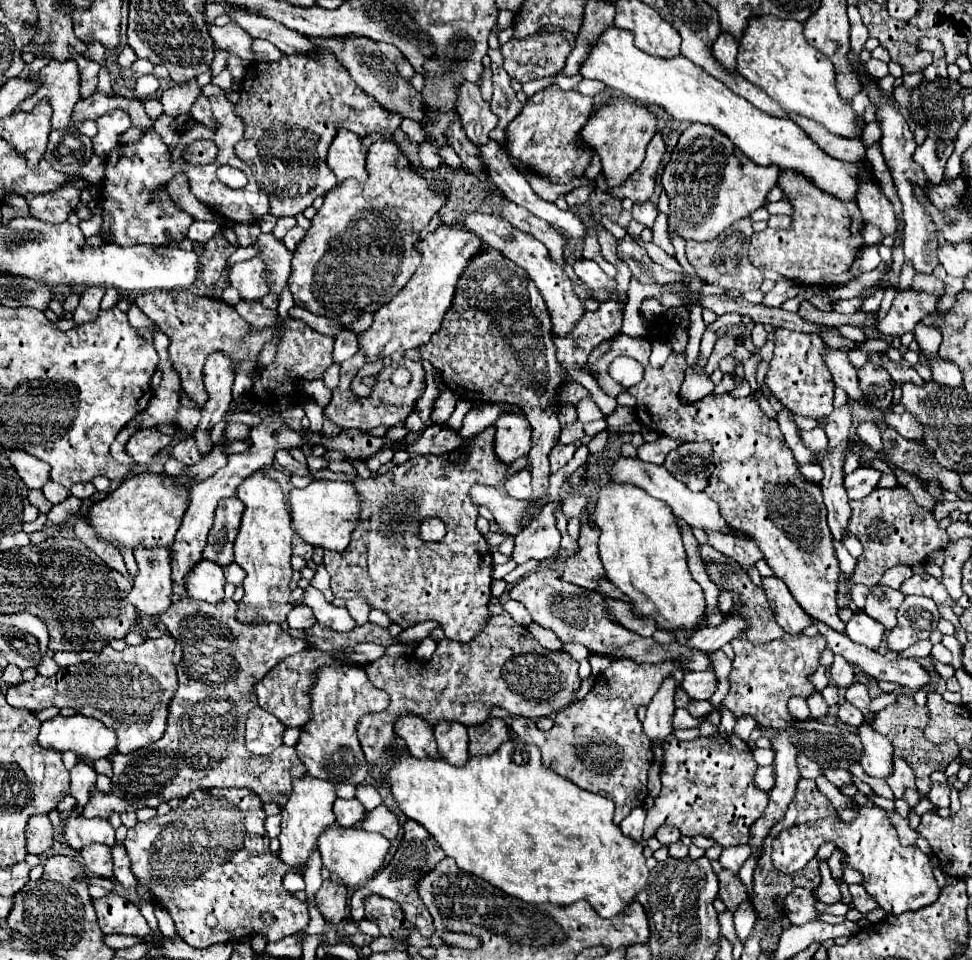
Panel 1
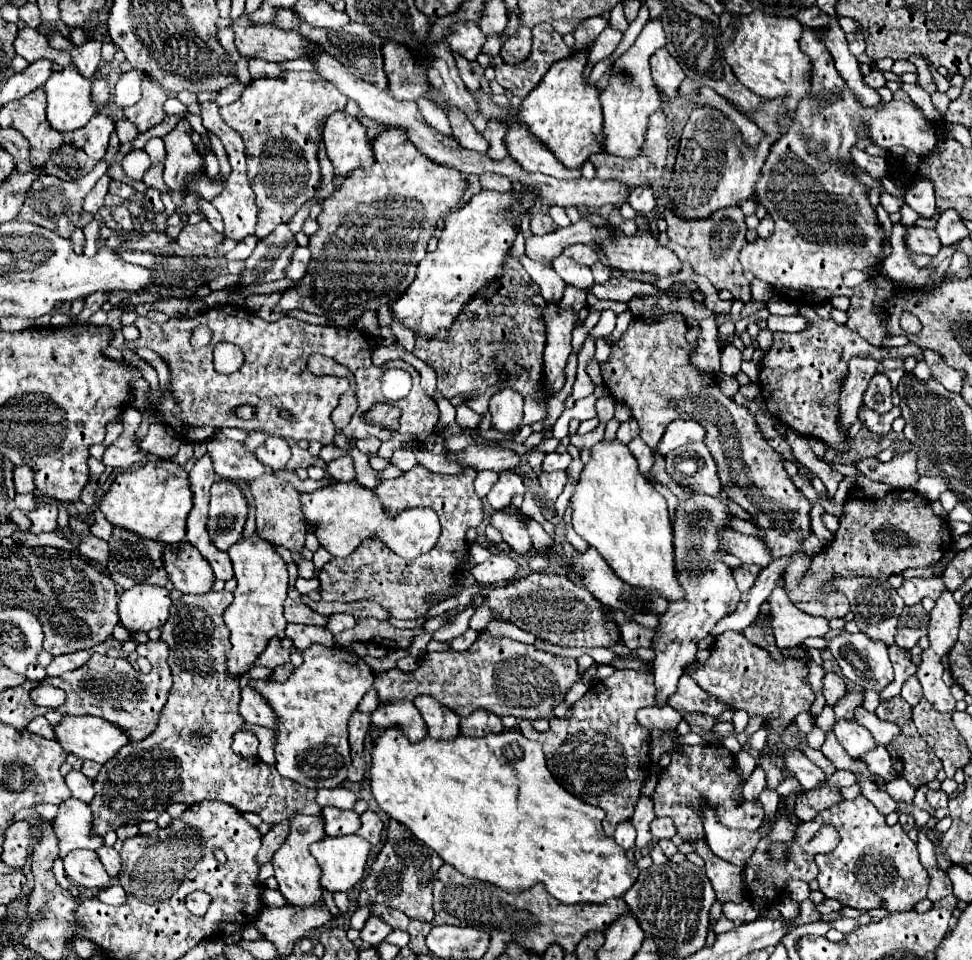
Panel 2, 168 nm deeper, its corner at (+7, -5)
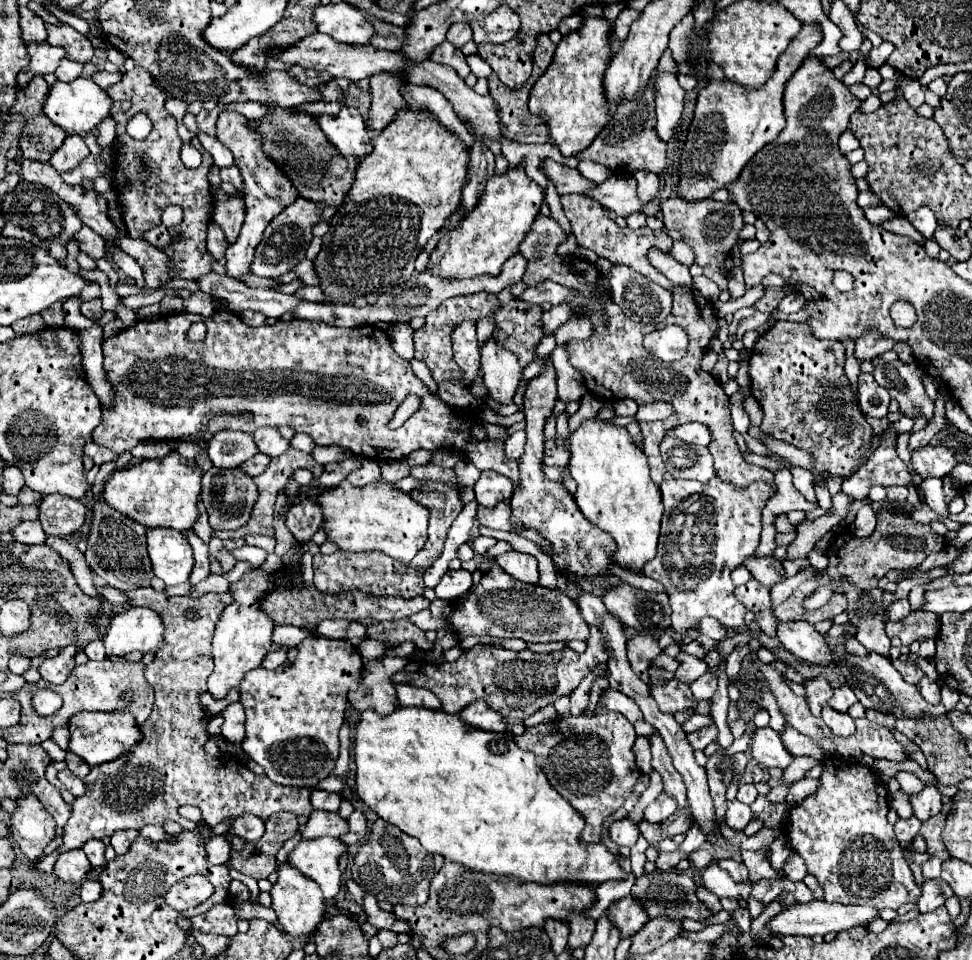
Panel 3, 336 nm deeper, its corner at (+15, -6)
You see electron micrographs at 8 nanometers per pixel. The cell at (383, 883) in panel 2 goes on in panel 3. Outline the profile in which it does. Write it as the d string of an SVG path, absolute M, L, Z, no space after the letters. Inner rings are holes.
M376 820L364 844L356 852L352 878L354 882L376 900L388 900L390 904L404 904L404 906L424 906L428 900L428 886L434 874L442 868L444 858L440 854L426 852L420 842L412 836L406 836L394 824L384 820Z

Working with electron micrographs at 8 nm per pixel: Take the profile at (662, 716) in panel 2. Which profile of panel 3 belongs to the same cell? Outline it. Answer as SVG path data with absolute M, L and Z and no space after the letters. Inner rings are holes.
M608 688L608 690L602 694L600 704L604 704L606 708L612 708L612 710L624 714L632 724L642 720L642 712L640 712L640 708L636 706L636 702L634 702L632 698L628 698L628 696L624 696L624 694L618 692L618 690Z

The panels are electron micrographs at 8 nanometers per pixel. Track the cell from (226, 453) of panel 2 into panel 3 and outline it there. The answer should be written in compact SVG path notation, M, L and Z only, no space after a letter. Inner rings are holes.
M256 454L256 456L252 456L250 460L246 460L244 464L240 464L238 466L238 470L242 470L244 474L248 474L248 476L258 476L258 474L262 474L264 470L266 470L266 466L268 466L268 462L270 462L270 456L262 456L262 454Z

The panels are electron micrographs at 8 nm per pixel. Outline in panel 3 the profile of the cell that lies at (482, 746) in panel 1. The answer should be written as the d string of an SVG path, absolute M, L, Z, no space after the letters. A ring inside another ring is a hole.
M478 700L476 704L470 704L460 712L460 720L472 728L480 730L492 730L492 732L506 732L506 722L498 712L492 712L488 704Z

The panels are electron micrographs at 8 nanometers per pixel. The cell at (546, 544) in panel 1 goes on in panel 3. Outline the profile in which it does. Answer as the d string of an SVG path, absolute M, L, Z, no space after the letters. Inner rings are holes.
M460 568L460 570L448 570L438 586L434 588L436 596L442 600L452 600L460 594L464 594L472 586L472 572Z

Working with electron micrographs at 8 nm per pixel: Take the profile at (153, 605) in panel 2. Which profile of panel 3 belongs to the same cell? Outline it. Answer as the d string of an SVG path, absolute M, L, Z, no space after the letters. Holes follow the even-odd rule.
M130 608L110 620L104 638L106 656L126 656L132 650L156 650L162 640L162 620L152 608Z

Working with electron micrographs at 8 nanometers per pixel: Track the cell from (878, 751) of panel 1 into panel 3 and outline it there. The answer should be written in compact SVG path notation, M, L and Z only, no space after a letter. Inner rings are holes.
M828 706L822 708L822 720L824 724L832 730L834 736L840 736L840 738L848 738L856 732L854 728L854 720L848 716L848 714L840 714Z

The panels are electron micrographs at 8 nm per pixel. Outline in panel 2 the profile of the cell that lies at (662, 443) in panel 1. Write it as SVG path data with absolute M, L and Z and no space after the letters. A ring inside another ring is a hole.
M680 419L672 421L668 425L668 431L664 433L660 445L658 445L658 451L662 455L666 455L672 449L676 449L680 445L686 445L690 441L702 441L704 435L706 435L704 427L700 423L696 423L696 421L680 421Z

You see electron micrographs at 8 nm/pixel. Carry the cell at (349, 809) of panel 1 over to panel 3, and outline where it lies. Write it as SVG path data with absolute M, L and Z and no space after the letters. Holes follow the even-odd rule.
M314 810L304 826L300 826L302 838L320 838L320 836L336 836L340 838L342 834L348 832L348 822L338 814L338 812L320 812Z

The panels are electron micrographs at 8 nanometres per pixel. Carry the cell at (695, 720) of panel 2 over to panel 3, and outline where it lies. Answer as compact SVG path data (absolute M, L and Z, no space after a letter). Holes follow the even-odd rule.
M710 724L696 732L690 732L688 742L692 744L694 750L704 750L708 744L712 744L716 740L716 736L718 736L718 728L716 728L716 724Z

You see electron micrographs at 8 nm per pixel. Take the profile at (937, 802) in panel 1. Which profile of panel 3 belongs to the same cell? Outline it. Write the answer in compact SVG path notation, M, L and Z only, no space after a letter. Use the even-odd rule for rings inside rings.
M926 786L922 792L910 796L910 804L914 808L914 816L924 822L930 816L940 812L940 808L942 808L942 794L940 794L938 788Z

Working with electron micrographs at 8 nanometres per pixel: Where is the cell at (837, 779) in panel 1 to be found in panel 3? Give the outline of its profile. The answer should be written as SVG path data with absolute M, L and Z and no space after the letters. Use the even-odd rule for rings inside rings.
M756 728L752 744L754 760L764 768L782 768L786 770L792 764L792 754L786 750L782 738L772 728Z

